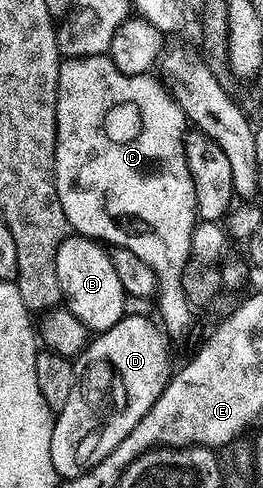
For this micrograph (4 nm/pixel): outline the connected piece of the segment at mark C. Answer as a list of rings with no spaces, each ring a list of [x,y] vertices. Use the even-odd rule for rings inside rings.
[[[109,54],[93,55],[92,57],[80,57],[79,59],[66,59],[58,68],[58,100],[56,101],[56,157],[54,158],[54,180],[56,181],[56,189],[58,190],[58,196],[60,197],[60,205],[64,209],[64,217],[66,218],[66,226],[71,232],[83,235],[89,239],[96,239],[103,244],[109,245],[111,248],[123,247],[128,249],[132,253],[136,253],[136,257],[140,257],[140,261],[144,261],[144,265],[148,265],[156,273],[158,278],[158,293],[156,296],[156,304],[158,303],[158,311],[162,314],[161,322],[165,324],[171,332],[178,331],[181,327],[186,327],[190,323],[190,314],[192,314],[192,308],[188,300],[185,299],[184,289],[181,287],[181,275],[184,273],[185,265],[192,259],[190,254],[190,245],[192,239],[192,233],[194,232],[194,224],[198,219],[198,206],[196,205],[196,191],[192,185],[192,179],[188,173],[188,167],[186,165],[186,158],[184,157],[184,149],[182,140],[186,138],[188,130],[188,120],[185,113],[180,109],[180,105],[176,105],[176,101],[170,95],[169,91],[162,86],[161,82],[153,74],[147,73],[140,76],[125,76],[124,73],[120,73],[119,69],[116,69],[116,65],[113,64]]]

